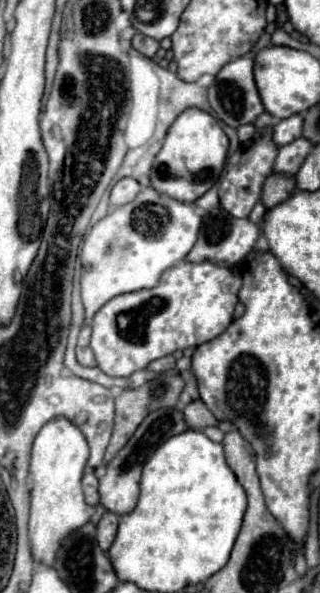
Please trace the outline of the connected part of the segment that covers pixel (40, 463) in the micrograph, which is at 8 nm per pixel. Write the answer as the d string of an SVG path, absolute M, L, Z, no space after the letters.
M51 420L41 428L35 438L31 454L31 516L29 516L29 542L31 554L37 562L45 566L55 566L57 550L61 542L83 524L87 524L95 512L83 498L81 478L87 464L89 448L85 436L69 420Z

